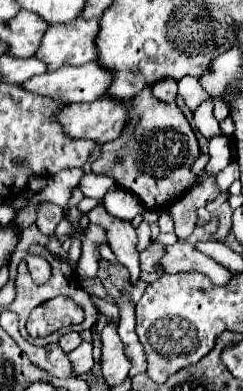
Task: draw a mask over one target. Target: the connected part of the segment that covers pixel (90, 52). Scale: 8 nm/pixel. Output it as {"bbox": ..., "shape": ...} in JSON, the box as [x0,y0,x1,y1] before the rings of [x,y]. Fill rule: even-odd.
{"bbox":[35,18,99,70],"shape":[[[75,18],[69,24],[49,26],[43,34],[43,42],[37,48],[35,58],[47,64],[47,70],[57,70],[63,64],[81,66],[97,56],[95,36],[99,32],[97,20]]]}

